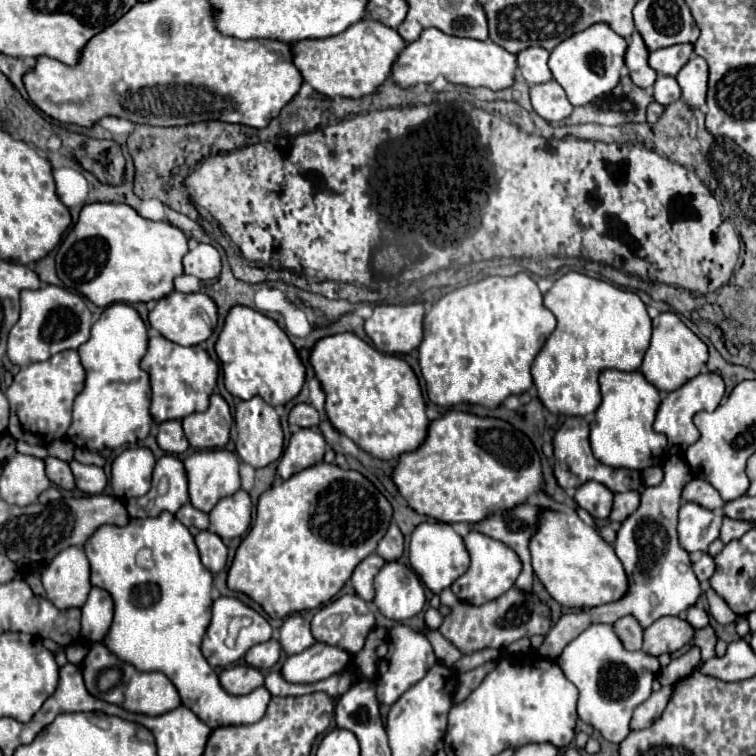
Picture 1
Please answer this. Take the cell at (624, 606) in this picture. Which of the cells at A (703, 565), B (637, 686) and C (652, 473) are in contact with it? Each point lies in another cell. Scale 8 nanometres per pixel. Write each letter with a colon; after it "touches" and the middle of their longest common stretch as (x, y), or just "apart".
A: touches (696, 575)
B: touches (580, 633)
C: touches (658, 483)

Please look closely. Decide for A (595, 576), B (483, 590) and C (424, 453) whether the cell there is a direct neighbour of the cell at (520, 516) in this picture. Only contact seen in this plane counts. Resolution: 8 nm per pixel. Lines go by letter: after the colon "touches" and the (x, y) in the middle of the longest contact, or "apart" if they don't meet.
A: touches (530, 541)
B: touches (507, 547)
C: touches (501, 512)

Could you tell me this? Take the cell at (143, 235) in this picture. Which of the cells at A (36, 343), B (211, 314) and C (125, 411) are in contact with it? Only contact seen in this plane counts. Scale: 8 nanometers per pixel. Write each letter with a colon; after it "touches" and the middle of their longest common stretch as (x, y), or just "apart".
A: touches (73, 292)
B: touches (166, 295)
C: touches (117, 302)

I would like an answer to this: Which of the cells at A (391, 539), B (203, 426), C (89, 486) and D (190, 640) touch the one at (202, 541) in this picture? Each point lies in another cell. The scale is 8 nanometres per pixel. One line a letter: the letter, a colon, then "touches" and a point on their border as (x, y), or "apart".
A: apart
B: apart
C: apart
D: touches (200, 558)

